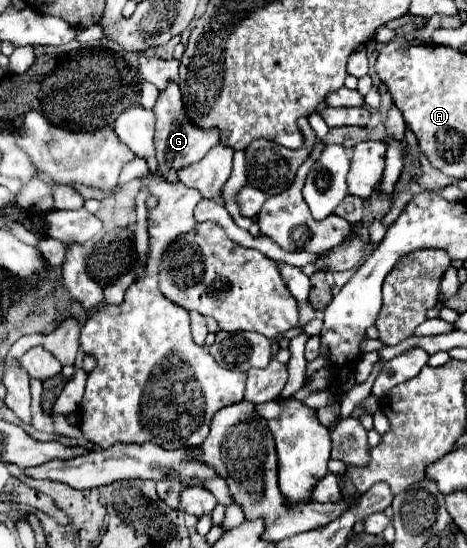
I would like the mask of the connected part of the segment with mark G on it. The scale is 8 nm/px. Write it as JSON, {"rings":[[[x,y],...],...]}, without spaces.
{"rings":[[[169,83],[157,97],[157,103],[153,107],[155,113],[155,149],[157,149],[157,161],[159,161],[159,169],[163,171],[163,175],[167,173],[167,169],[181,169],[187,167],[195,161],[199,161],[207,149],[211,149],[215,143],[219,143],[219,129],[209,127],[203,129],[199,125],[195,125],[181,101],[181,89],[177,83]]]}

